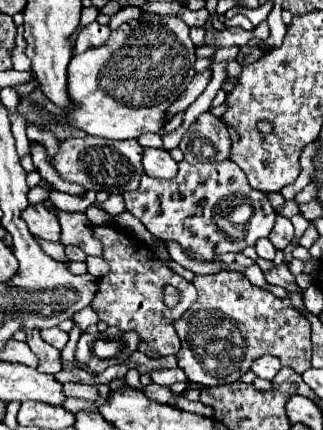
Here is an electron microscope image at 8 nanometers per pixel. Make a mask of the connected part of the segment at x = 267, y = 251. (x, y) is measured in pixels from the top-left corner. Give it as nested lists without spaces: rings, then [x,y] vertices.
[[[261,238],[257,244],[255,244],[255,250],[257,250],[257,254],[261,256],[261,258],[265,258],[265,260],[273,260],[275,258],[275,246],[269,242],[269,238]]]

